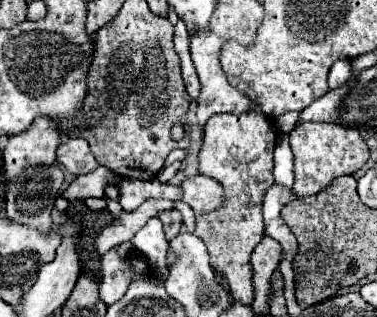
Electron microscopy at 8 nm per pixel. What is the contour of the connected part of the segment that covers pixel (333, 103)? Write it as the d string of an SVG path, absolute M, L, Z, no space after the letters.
M350 81L334 91L328 91L324 97L316 99L310 107L304 109L304 113L300 115L300 123L306 121L326 121L326 123L336 123L338 121L338 109L340 109L340 101L346 95L346 89L350 89Z

